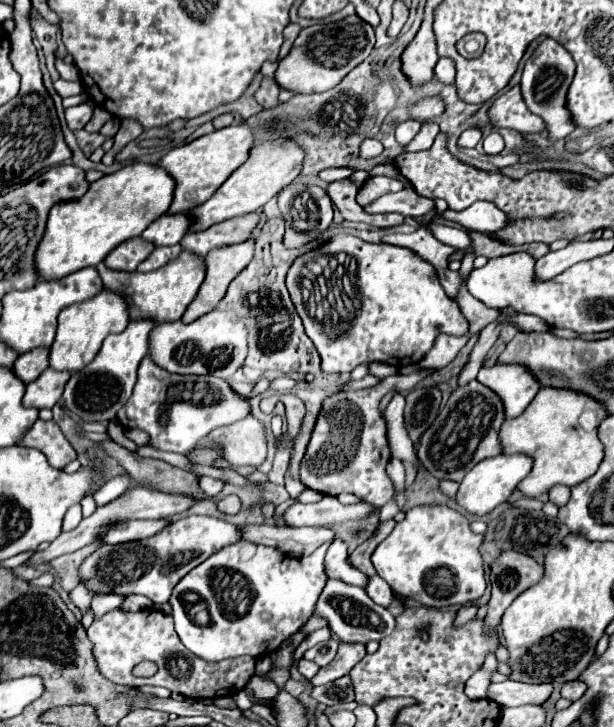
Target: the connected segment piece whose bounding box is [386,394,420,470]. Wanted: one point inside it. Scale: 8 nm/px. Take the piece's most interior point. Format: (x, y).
(401, 446)

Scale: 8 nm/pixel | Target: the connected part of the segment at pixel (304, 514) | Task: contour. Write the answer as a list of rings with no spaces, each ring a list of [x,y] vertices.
[[[324,496],[324,500],[316,504],[302,504],[296,502],[284,512],[284,524],[290,528],[332,528],[346,524],[350,520],[364,520],[368,518],[376,506],[368,502],[358,502],[358,504],[340,504],[338,498]]]

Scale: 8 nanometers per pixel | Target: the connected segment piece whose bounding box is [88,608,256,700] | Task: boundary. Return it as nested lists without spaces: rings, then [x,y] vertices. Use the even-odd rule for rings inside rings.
[[[112,610],[100,620],[92,622],[88,628],[88,638],[94,644],[92,652],[98,664],[98,670],[104,678],[114,684],[124,686],[140,686],[140,684],[154,684],[164,686],[170,692],[182,694],[186,698],[220,698],[220,696],[234,696],[238,690],[244,690],[250,678],[254,676],[256,658],[240,656],[222,662],[206,662],[196,654],[188,652],[180,638],[174,632],[172,616],[160,610],[140,610],[140,612],[122,612]],[[152,660],[158,664],[158,672],[152,678],[136,678],[132,676],[132,668],[142,662]]]

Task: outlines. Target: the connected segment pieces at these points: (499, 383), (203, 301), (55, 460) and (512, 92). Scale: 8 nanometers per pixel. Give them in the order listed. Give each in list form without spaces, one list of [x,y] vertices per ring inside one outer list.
[[[494,364],[490,368],[482,368],[478,372],[478,382],[498,394],[506,418],[520,416],[540,390],[536,378],[518,364],[512,366]]]
[[[246,240],[242,244],[234,244],[228,248],[216,248],[206,256],[206,278],[192,300],[192,304],[186,308],[182,322],[194,322],[196,318],[204,316],[206,312],[212,312],[216,304],[222,300],[228,284],[234,280],[234,276],[246,268],[246,264],[252,260],[254,244],[252,240]]]
[[[36,420],[32,432],[28,432],[28,436],[24,436],[22,444],[44,452],[48,462],[54,468],[64,468],[68,462],[76,460],[76,456],[78,456],[54,420],[48,420],[48,422]]]
[[[514,86],[506,94],[498,96],[488,110],[488,118],[494,128],[512,128],[514,130],[520,126],[518,128],[520,134],[524,134],[524,132],[538,134],[538,132],[546,130],[546,122],[540,116],[530,116],[530,114],[532,112],[528,110],[526,102],[522,100],[518,86]]]

